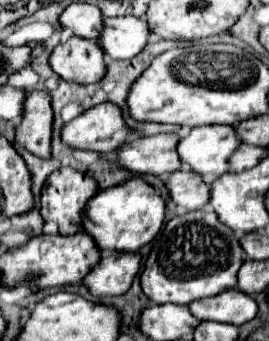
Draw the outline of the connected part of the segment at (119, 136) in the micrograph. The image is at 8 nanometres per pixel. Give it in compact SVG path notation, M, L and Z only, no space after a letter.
M109 102L85 110L61 128L61 140L71 148L115 152L133 132L125 126L121 110Z

